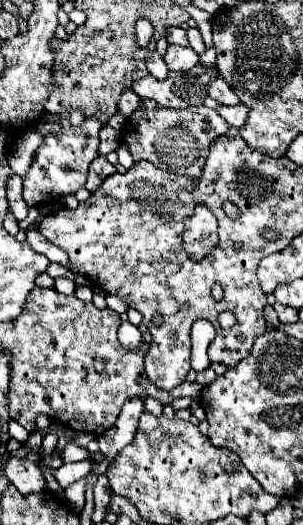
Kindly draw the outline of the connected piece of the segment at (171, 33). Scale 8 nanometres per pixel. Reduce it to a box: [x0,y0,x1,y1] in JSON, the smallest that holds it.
[166,27,189,47]

